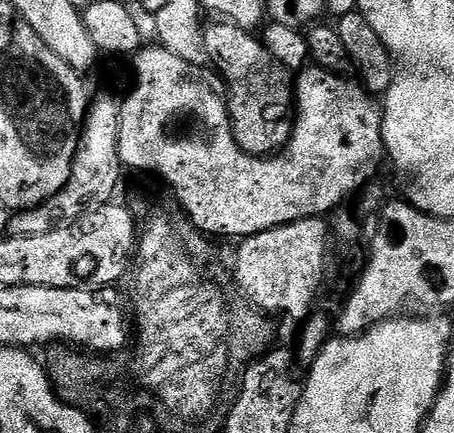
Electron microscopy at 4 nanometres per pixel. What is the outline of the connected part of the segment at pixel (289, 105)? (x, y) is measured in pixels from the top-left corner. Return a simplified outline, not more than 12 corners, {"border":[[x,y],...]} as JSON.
{"border":[[204,28],[229,82],[233,136],[276,155],[293,136],[295,75],[252,30]]}

